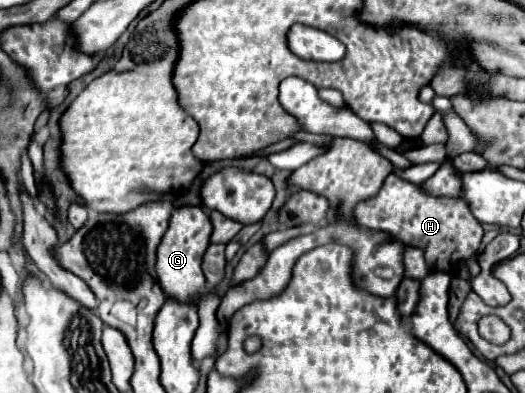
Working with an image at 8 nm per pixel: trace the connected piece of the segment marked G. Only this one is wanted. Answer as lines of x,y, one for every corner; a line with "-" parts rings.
179,207
173,213
169,229
163,235
163,241
157,249
157,275
165,295
177,299
179,303
195,303
199,309
201,327
195,333
195,339
191,345
195,363
201,363
205,357
215,357
217,339
221,339
221,335
225,333
221,323
217,323
215,319
217,303
221,303
221,297
211,287
205,285
205,275
201,271
201,261
209,247
209,235
211,235
211,221
201,207

